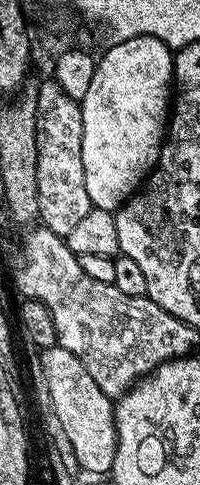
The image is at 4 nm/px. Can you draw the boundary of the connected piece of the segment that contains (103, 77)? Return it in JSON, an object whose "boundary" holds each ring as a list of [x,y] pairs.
{"boundary":[[[133,37],[109,47],[103,57],[97,58],[96,75],[92,75],[88,95],[84,95],[80,104],[84,119],[84,187],[93,208],[114,213],[142,188],[162,154],[168,128],[168,102],[172,97],[174,53],[155,37]]]}

